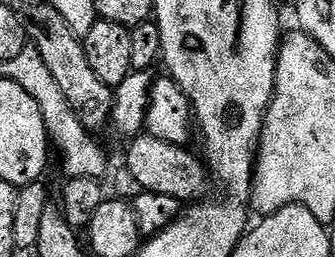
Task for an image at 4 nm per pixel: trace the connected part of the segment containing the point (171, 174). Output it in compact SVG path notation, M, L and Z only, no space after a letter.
M143 132L129 143L124 166L132 172L140 188L148 193L160 193L163 196L177 198L182 204L207 197L206 189L212 183L212 174L205 161L194 154L189 154L186 146L177 146L168 140L160 140L148 132Z

